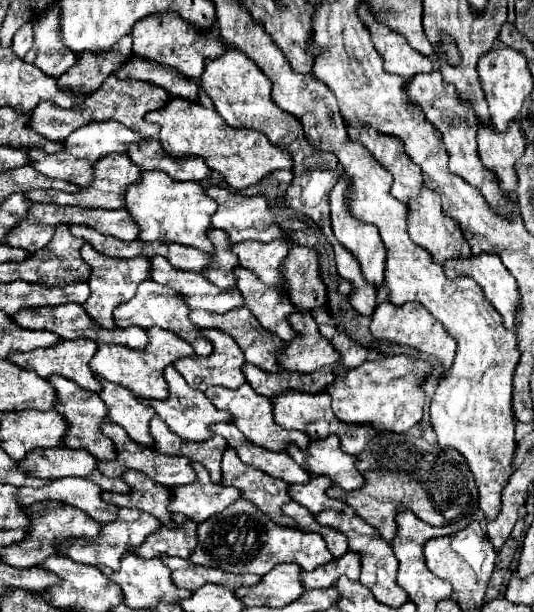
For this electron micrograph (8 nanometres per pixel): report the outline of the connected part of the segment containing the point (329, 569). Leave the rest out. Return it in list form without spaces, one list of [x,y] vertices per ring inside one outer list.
[[[337,560],[323,564],[319,568],[315,568],[313,572],[303,572],[303,586],[307,586],[307,590],[313,588],[331,588],[337,578],[339,578],[339,570],[337,570]]]

